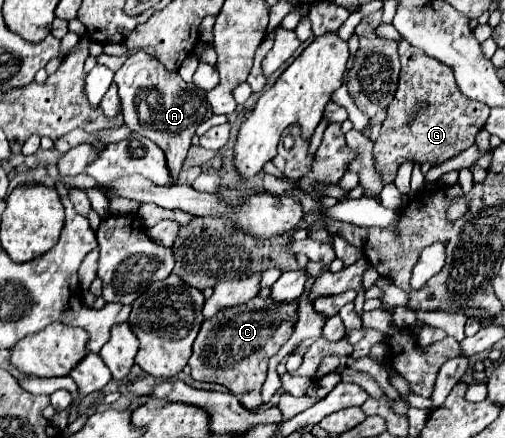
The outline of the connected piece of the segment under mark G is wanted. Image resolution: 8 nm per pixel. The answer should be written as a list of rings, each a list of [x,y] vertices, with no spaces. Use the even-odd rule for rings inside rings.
[[[409,41],[399,43],[401,55],[401,79],[393,103],[389,105],[387,119],[383,121],[381,133],[375,139],[373,161],[375,173],[383,185],[393,183],[401,163],[431,163],[433,167],[459,155],[475,143],[475,135],[481,131],[489,117],[489,107],[467,99],[457,83],[451,67],[423,55],[419,47]]]

